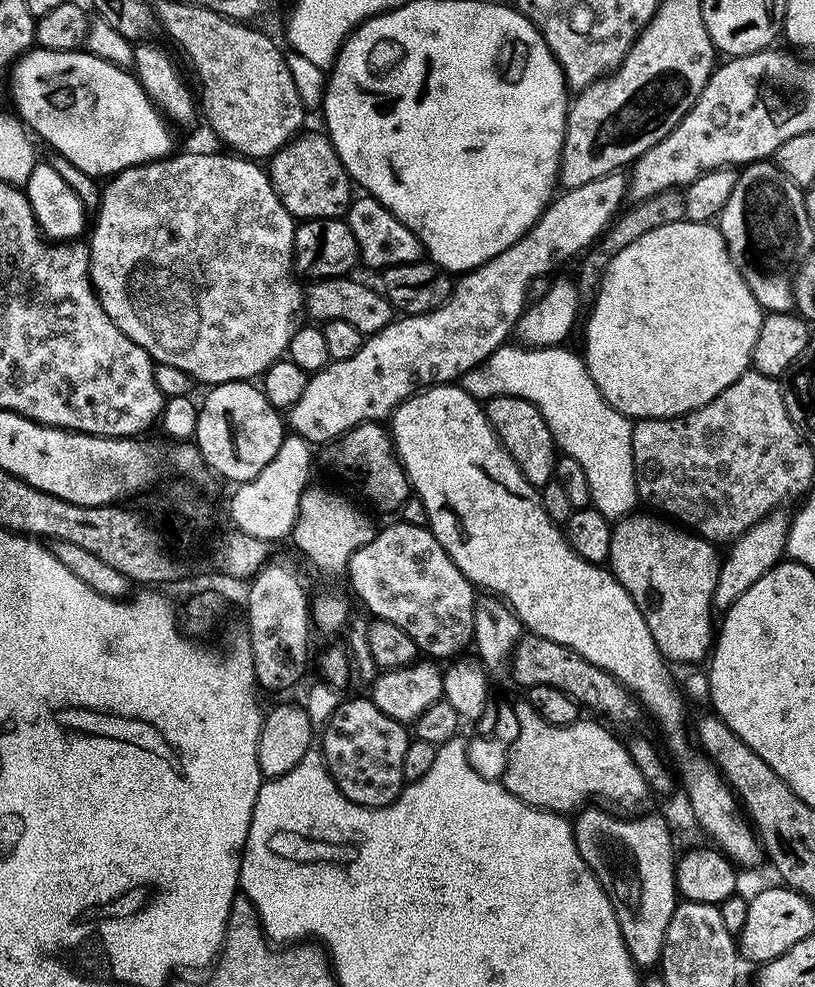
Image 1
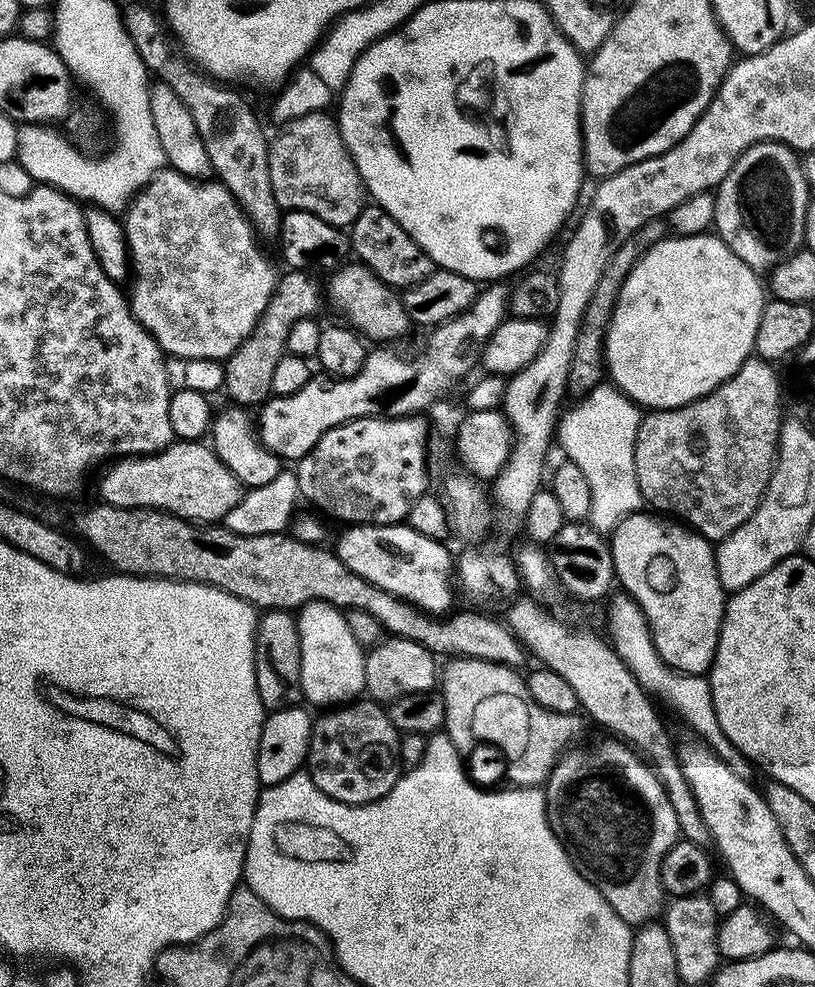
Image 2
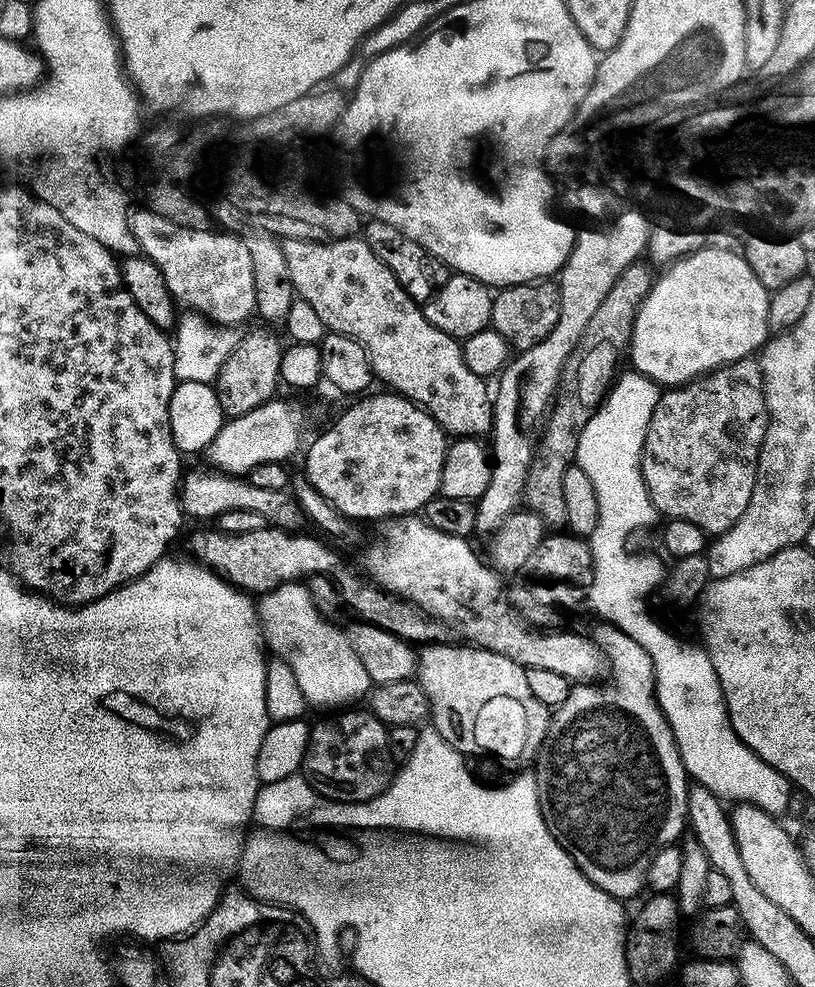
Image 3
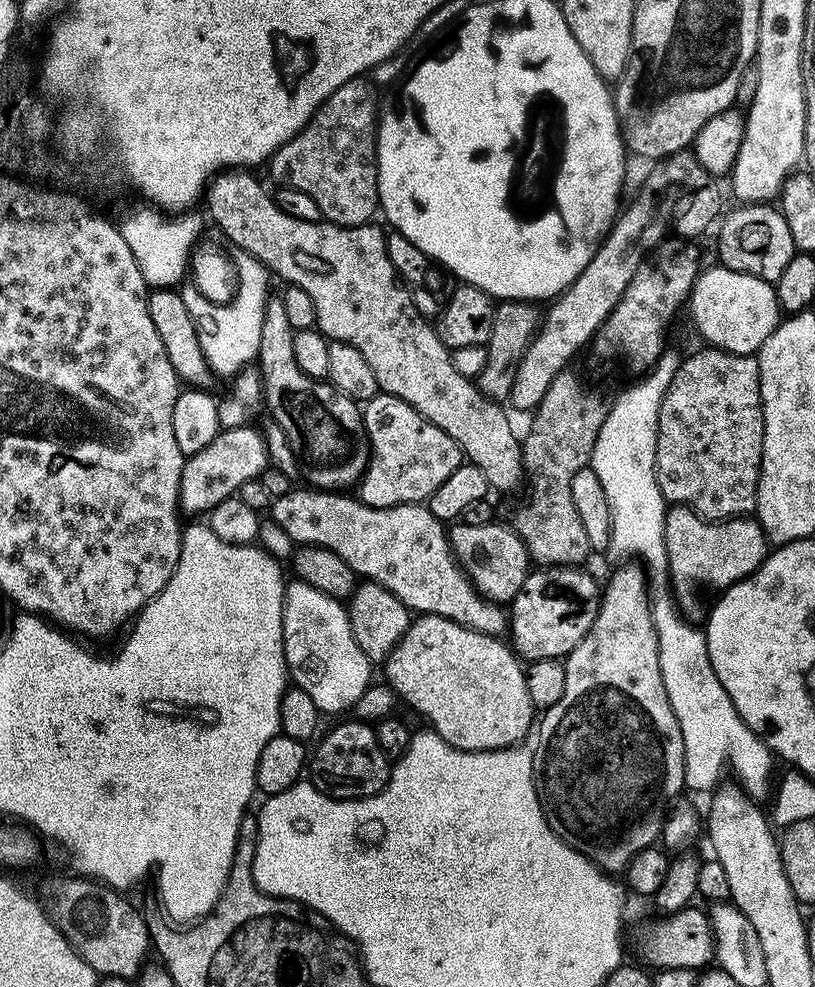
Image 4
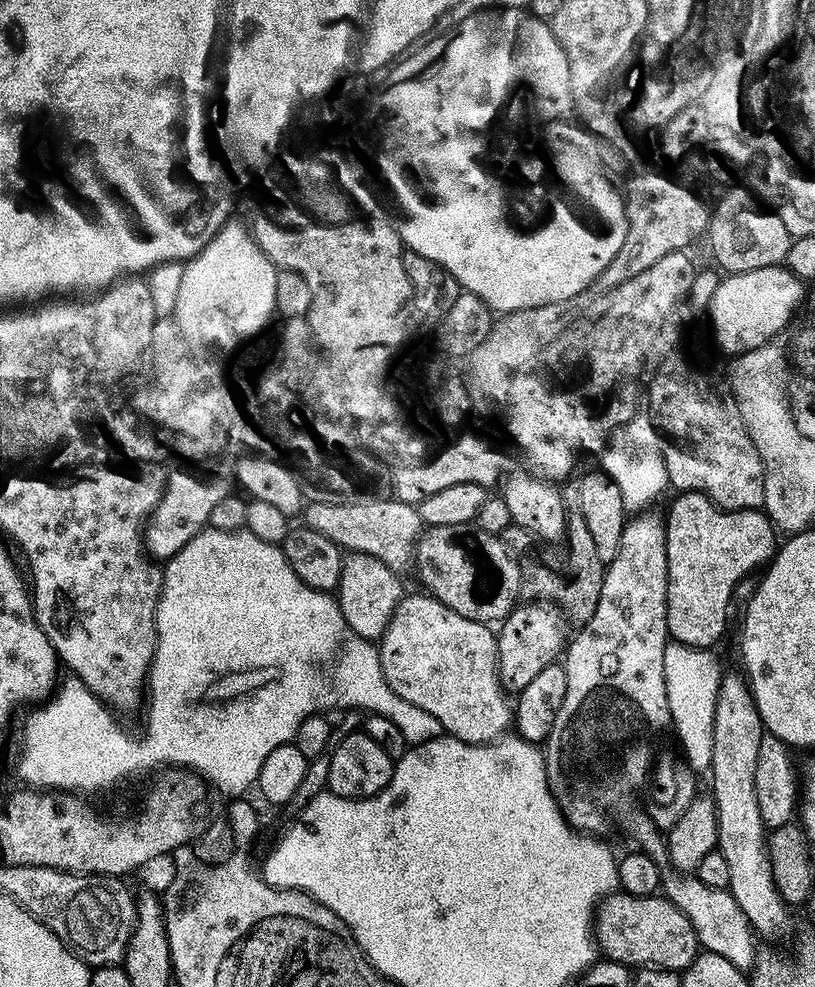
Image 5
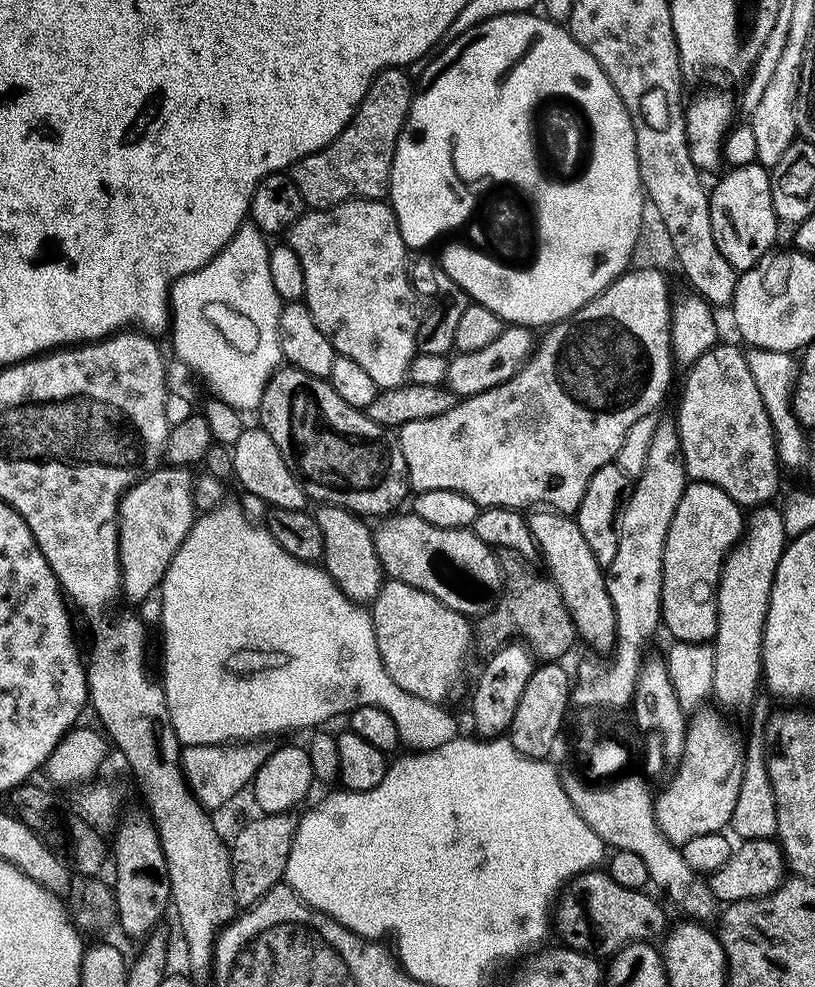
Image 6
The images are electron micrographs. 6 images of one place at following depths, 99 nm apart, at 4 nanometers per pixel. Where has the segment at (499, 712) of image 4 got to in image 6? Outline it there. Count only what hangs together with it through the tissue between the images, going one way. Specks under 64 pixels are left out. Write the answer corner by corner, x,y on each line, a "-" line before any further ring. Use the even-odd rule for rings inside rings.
385,579
372,599
370,615
378,654
386,674
394,678
406,694
431,704
443,705
460,688
468,651
474,648
474,628
469,617
446,607
438,598
406,586
401,580

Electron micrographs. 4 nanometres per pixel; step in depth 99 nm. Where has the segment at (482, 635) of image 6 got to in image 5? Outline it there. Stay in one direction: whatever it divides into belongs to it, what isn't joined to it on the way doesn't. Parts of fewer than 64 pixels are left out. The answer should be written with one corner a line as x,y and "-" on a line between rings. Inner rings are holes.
575,510
567,513
568,553
560,560
560,568
548,569
540,560
519,561
520,591
525,601
551,602
566,617
569,625
582,626
594,618
598,598
602,594
605,565
594,551
594,542
591,540
590,530
586,522
582,522
582,514

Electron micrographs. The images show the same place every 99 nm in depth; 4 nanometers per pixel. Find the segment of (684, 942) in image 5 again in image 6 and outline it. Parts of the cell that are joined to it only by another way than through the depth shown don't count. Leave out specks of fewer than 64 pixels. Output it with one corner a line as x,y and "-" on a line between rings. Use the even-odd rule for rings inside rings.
607,871
584,872
564,889
554,905
555,935
557,932
569,949
595,958
611,958
627,944
659,941
669,924
659,902
651,900
648,894
618,886

